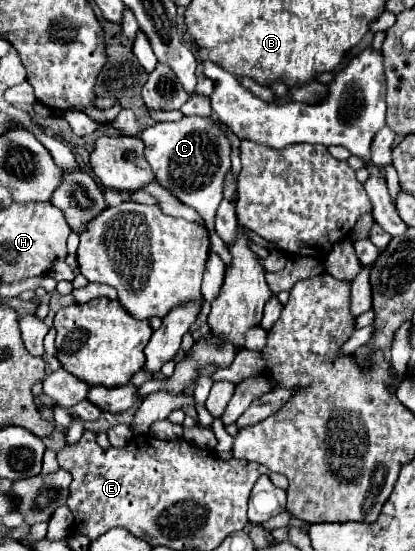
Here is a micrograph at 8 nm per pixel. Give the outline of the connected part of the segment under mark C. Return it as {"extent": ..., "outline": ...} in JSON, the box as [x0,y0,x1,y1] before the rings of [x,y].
{"extent":[142,117,232,231],"outline":[[[182,117],[172,123],[154,123],[142,133],[146,143],[146,159],[156,173],[156,181],[166,187],[176,199],[196,209],[206,221],[208,231],[214,231],[214,215],[222,199],[224,177],[230,171],[232,145],[220,125],[212,117]]]}

